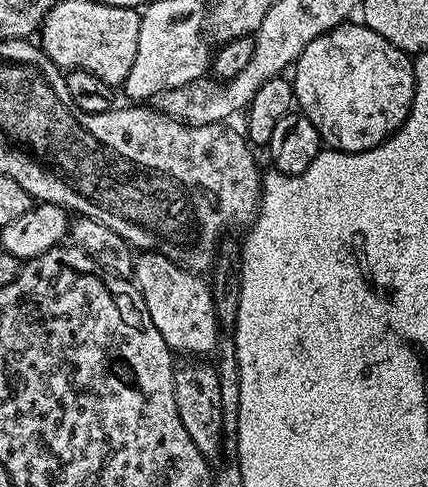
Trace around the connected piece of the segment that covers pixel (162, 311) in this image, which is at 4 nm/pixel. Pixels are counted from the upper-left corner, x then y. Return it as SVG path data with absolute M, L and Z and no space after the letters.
M146 251L134 258L131 279L147 305L147 313L151 313L151 321L155 321L155 329L159 329L170 351L182 351L185 357L209 357L216 352L219 324L213 305L213 289L206 280L205 283L201 280L204 278L200 274L180 267L155 251Z

